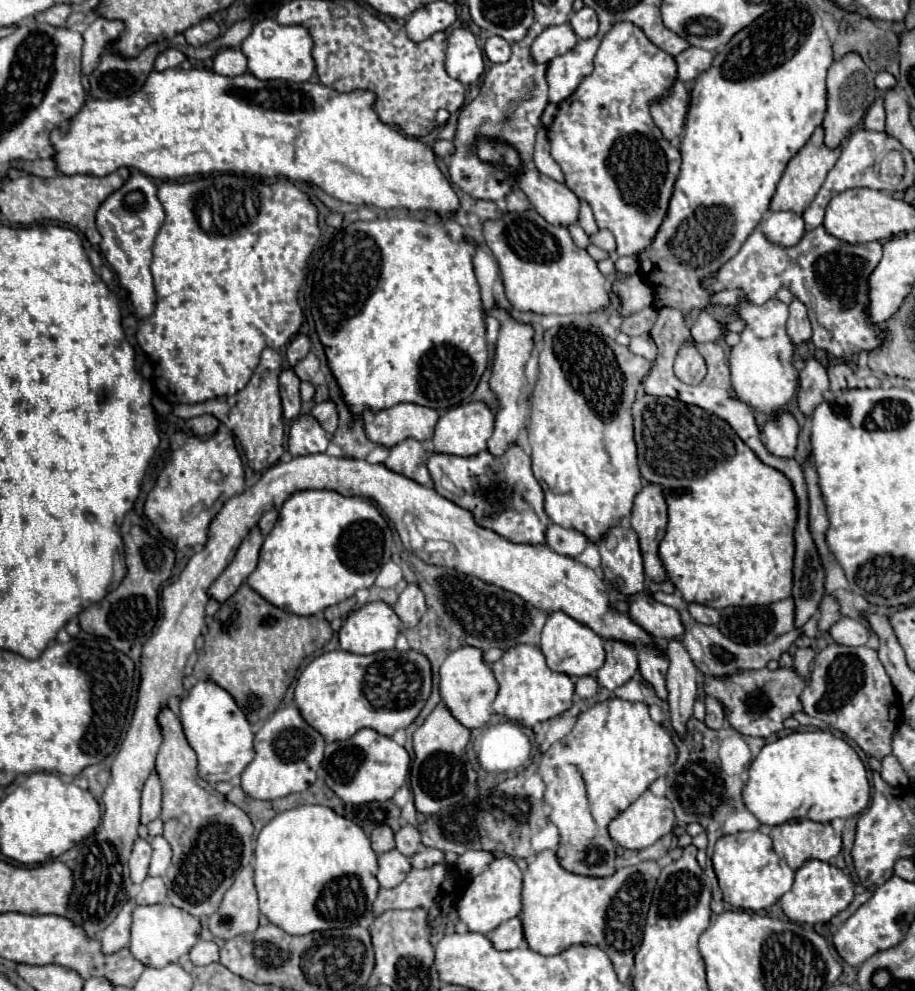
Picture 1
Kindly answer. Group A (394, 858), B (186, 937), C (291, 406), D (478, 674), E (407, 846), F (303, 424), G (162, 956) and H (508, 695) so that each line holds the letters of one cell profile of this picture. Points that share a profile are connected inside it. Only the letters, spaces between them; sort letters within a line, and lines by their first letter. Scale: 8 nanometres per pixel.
A
B G
C
D
E
F
H

